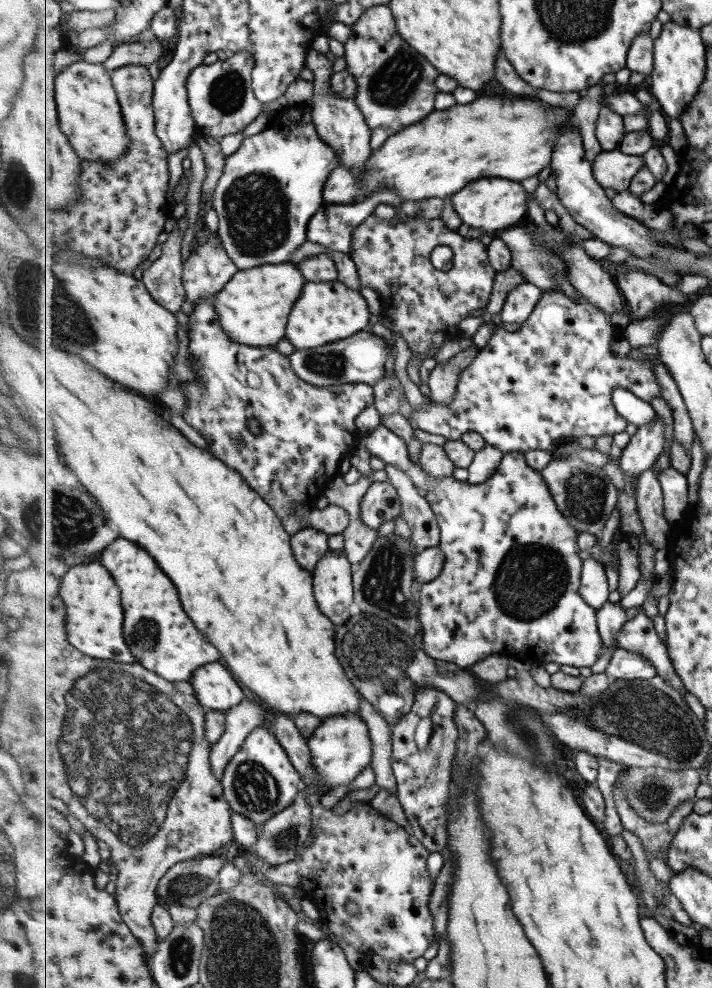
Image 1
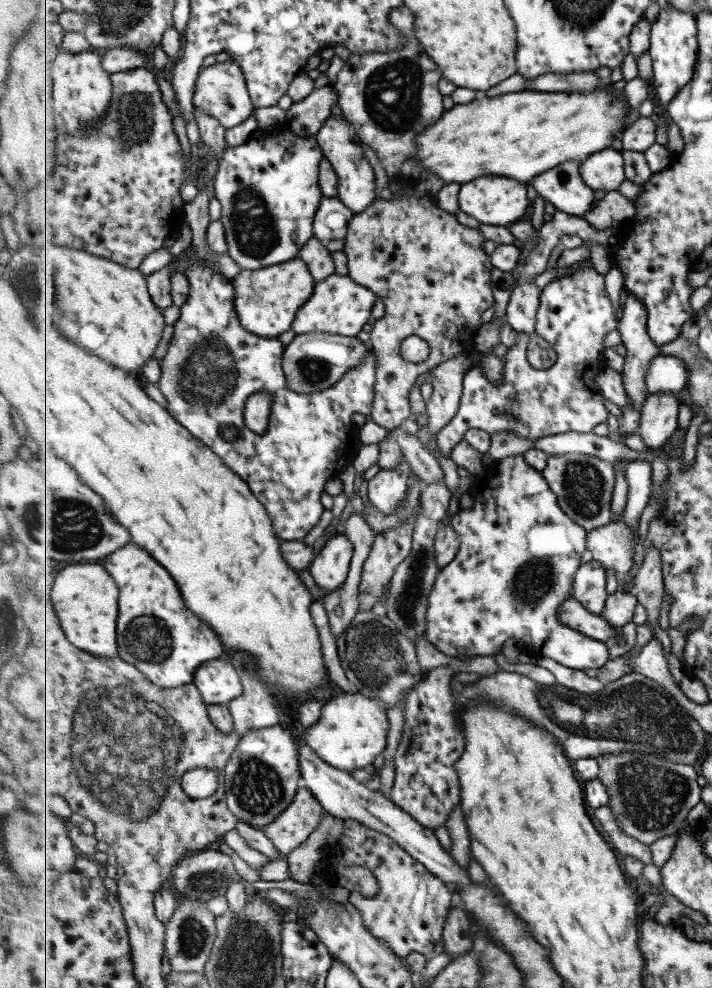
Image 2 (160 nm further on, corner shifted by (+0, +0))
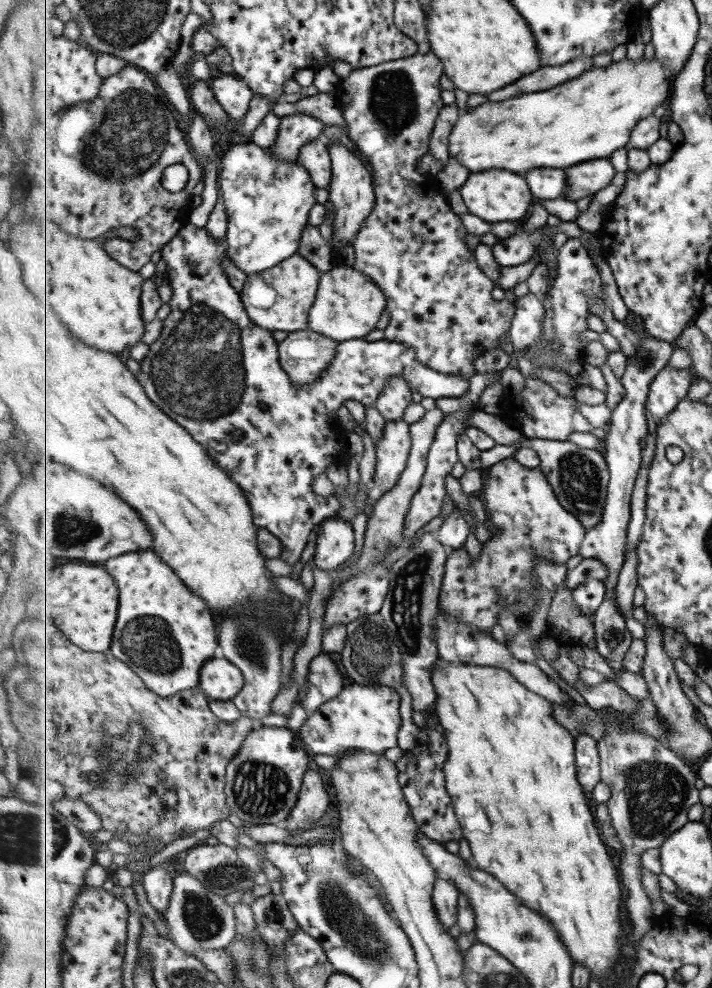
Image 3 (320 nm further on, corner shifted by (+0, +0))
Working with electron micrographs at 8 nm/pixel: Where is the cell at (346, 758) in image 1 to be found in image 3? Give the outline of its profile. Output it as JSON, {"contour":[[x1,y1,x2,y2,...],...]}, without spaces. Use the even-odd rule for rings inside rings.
{"contour":[[353,682,341,694,329,700,318,712,308,716,299,734,306,750,314,755,339,758,351,752,368,752,383,755,389,748,398,746,402,729,401,698,389,686,363,686]]}

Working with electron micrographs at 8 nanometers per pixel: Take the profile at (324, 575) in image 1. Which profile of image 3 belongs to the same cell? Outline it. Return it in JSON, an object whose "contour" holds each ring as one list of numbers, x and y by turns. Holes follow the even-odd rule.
{"contour":[[333,515,319,526,314,558,317,568,335,571,353,556,355,530,351,522]]}

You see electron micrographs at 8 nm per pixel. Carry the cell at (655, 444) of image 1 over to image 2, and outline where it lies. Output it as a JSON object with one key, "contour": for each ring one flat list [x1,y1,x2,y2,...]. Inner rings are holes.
{"contour":[[670,392,648,395,641,411,641,428,637,432,647,449,662,449,671,435,680,428,681,401,681,397]]}

